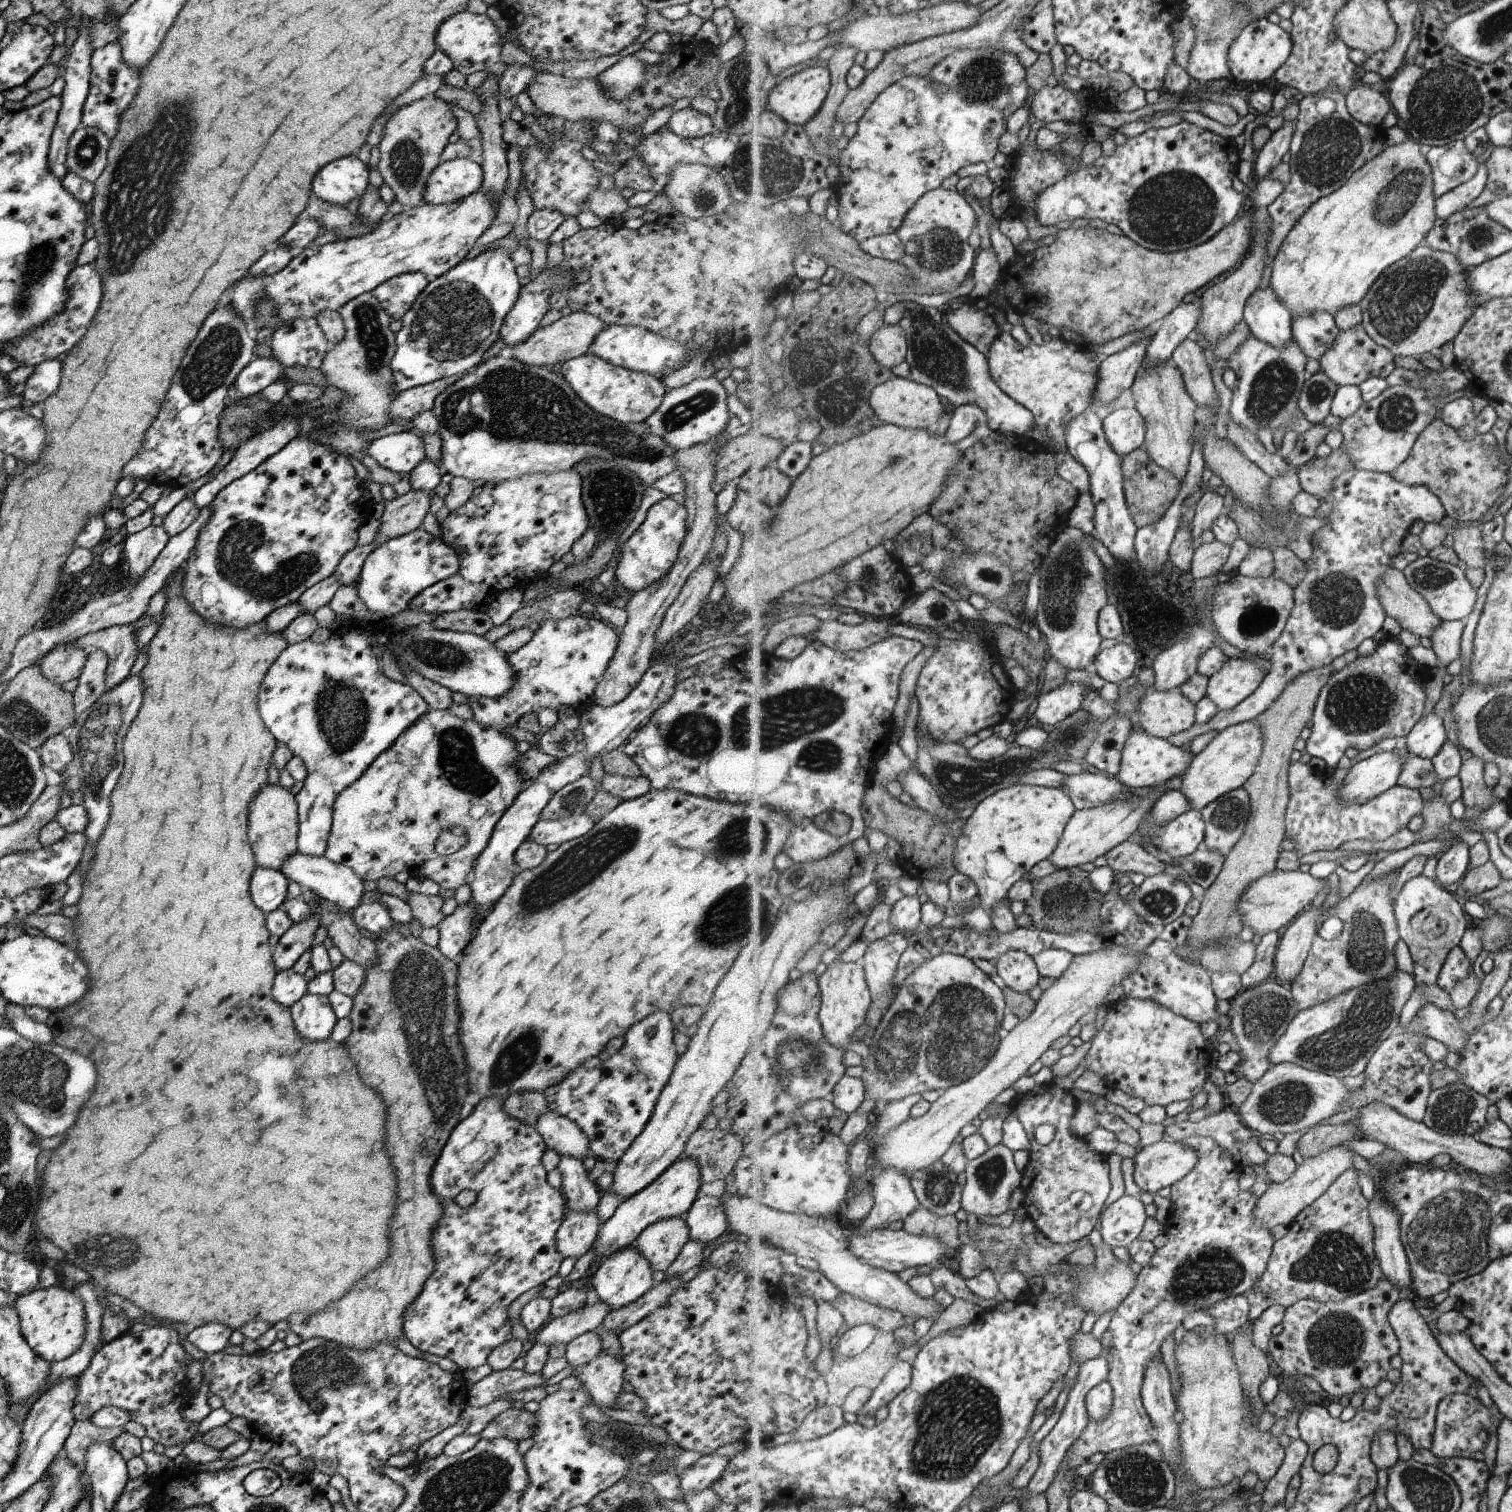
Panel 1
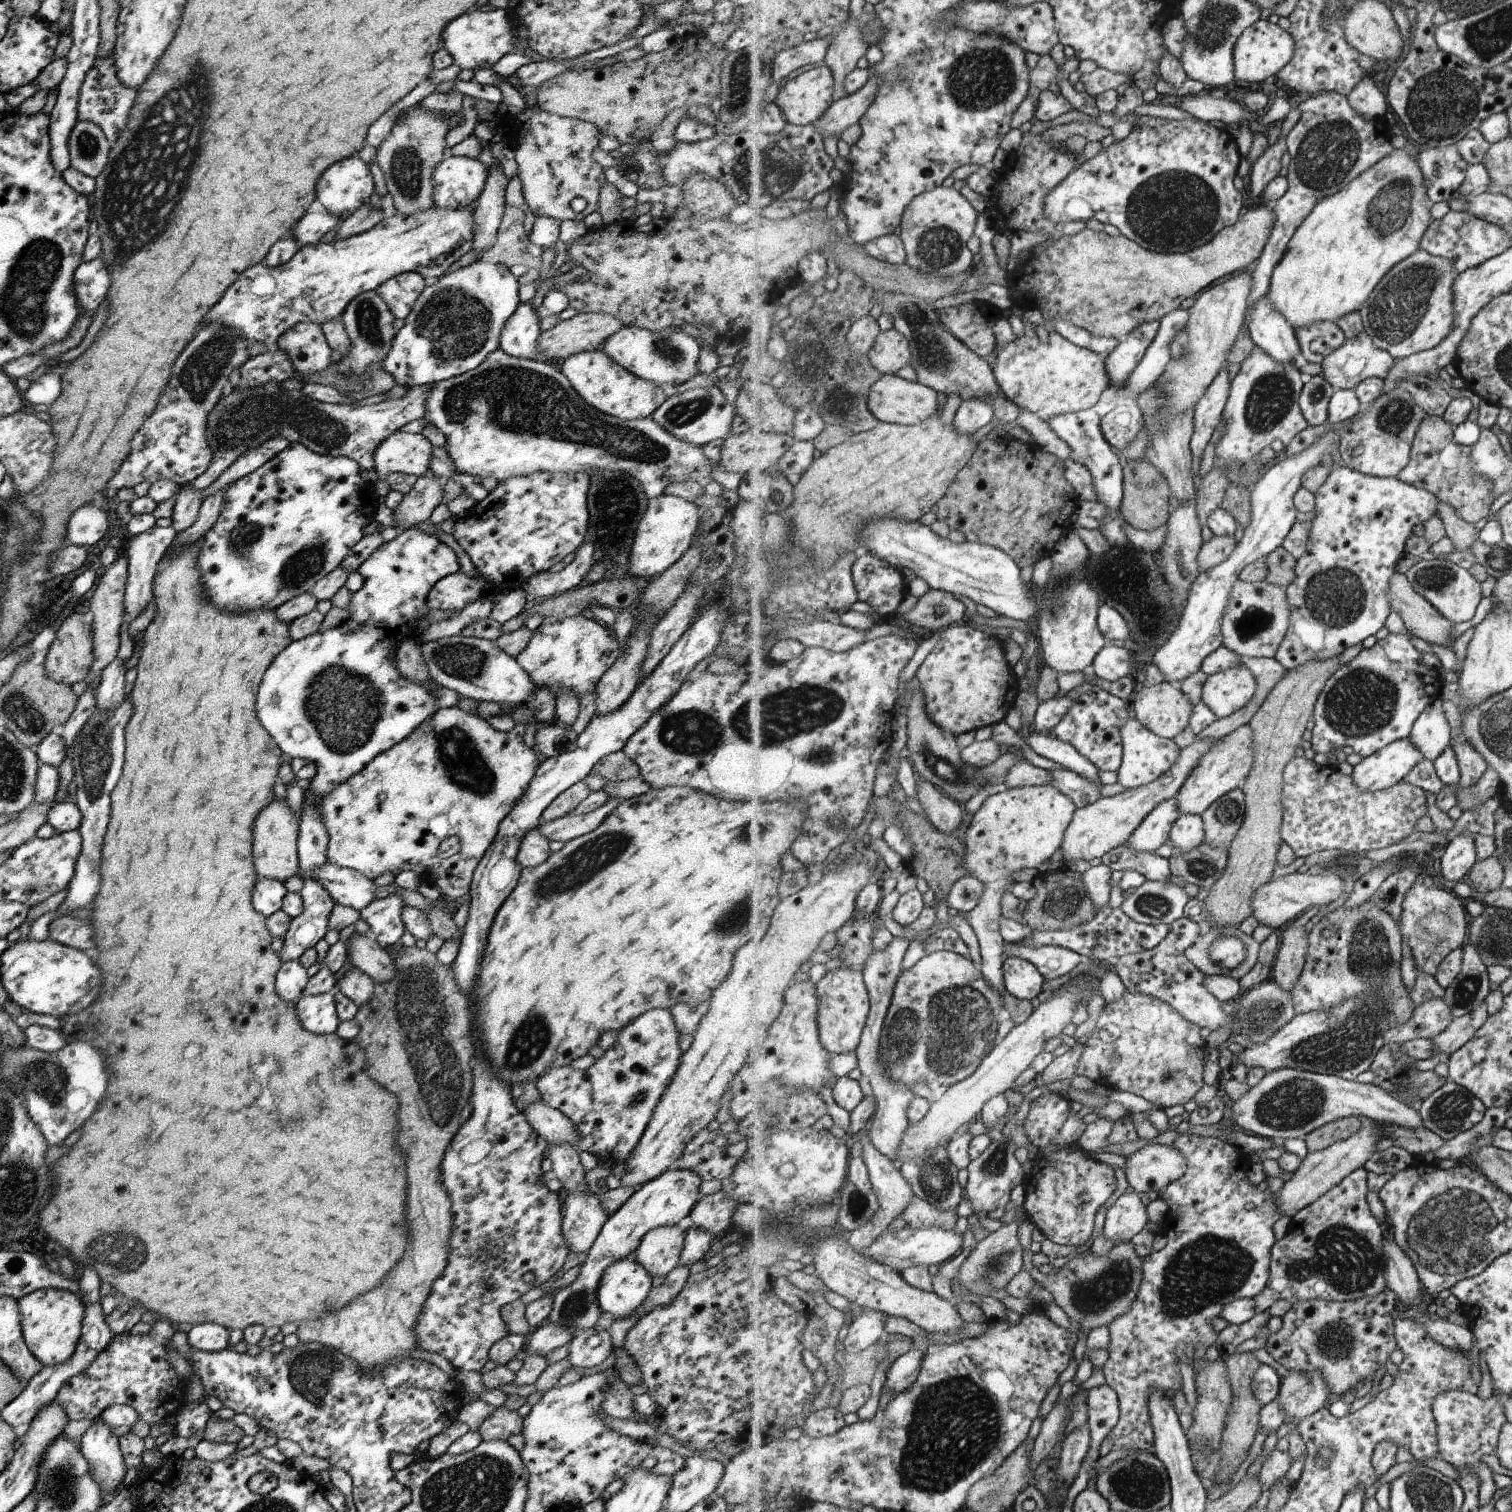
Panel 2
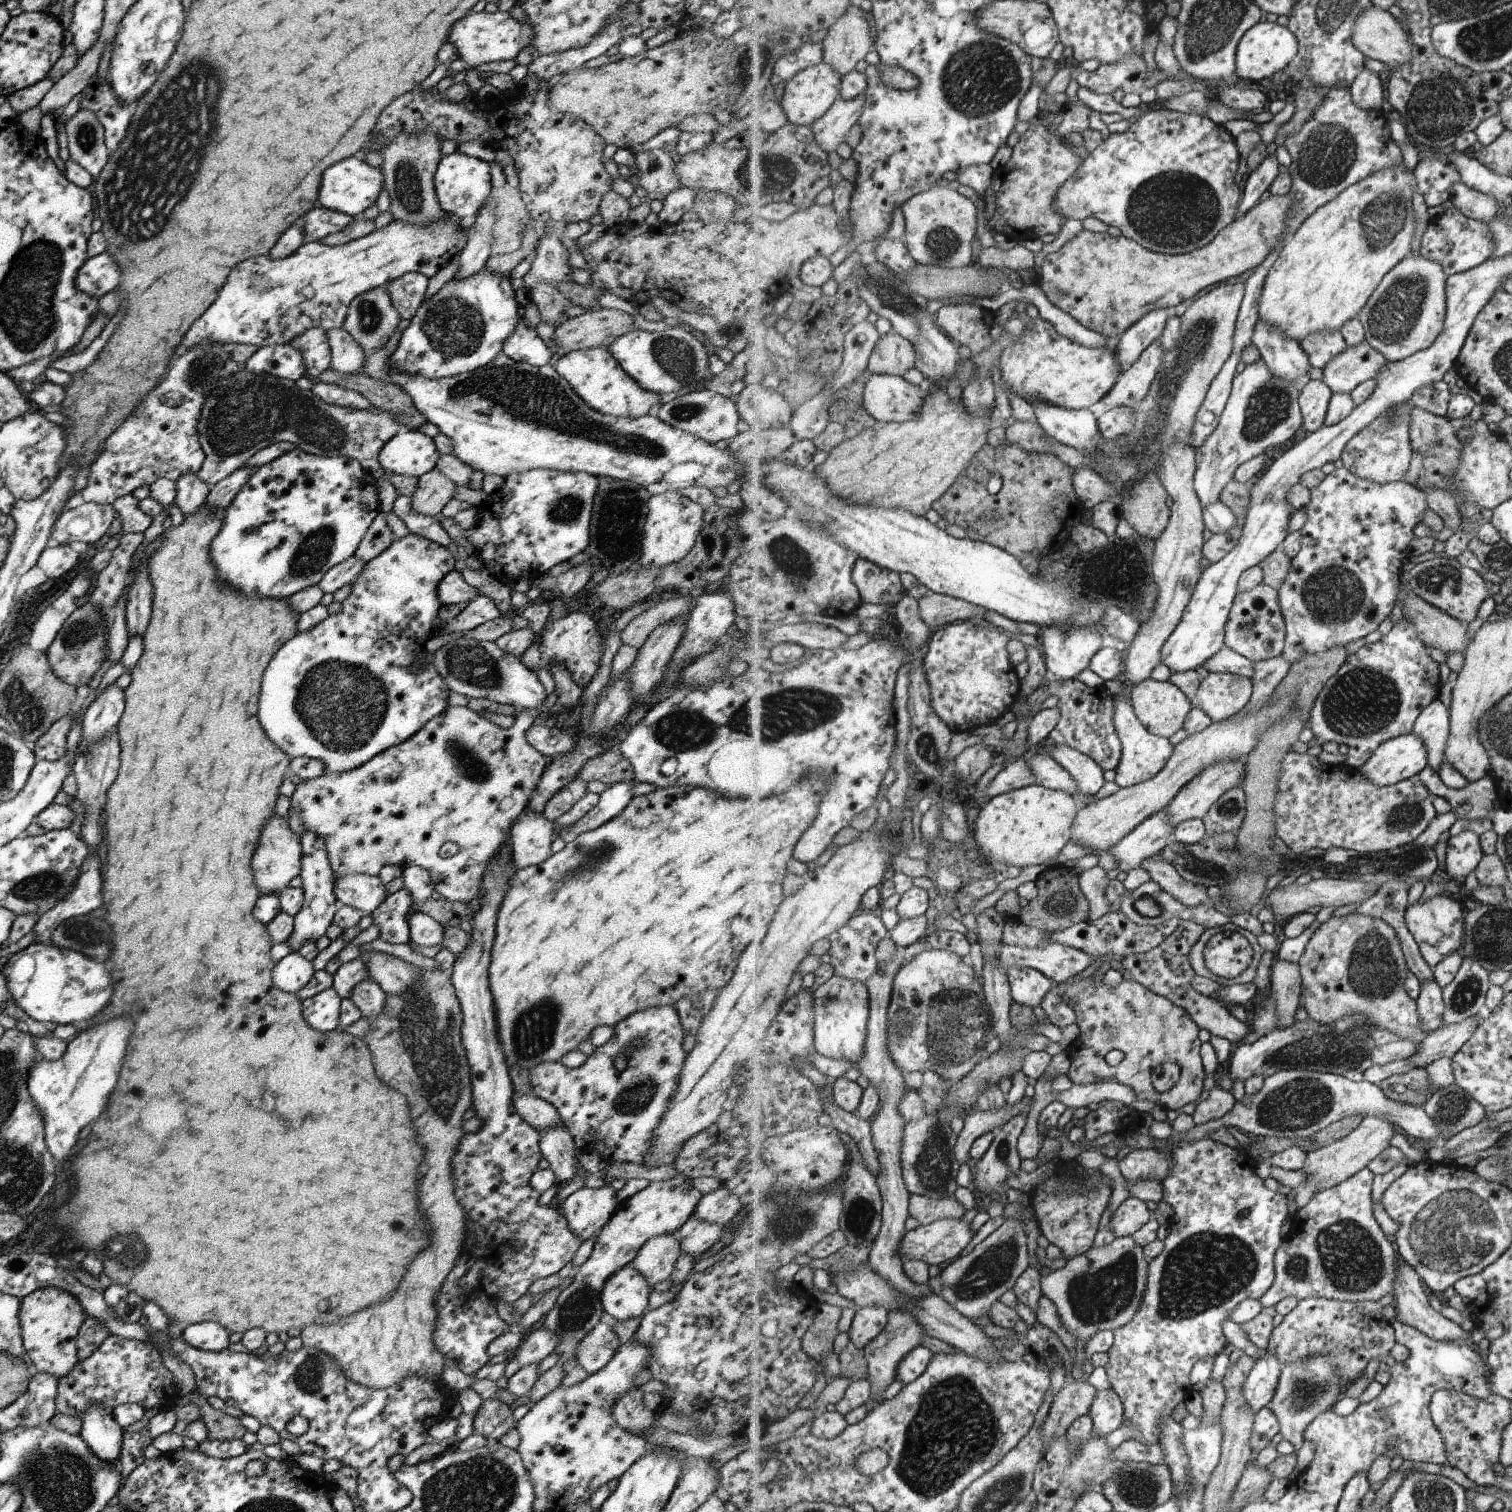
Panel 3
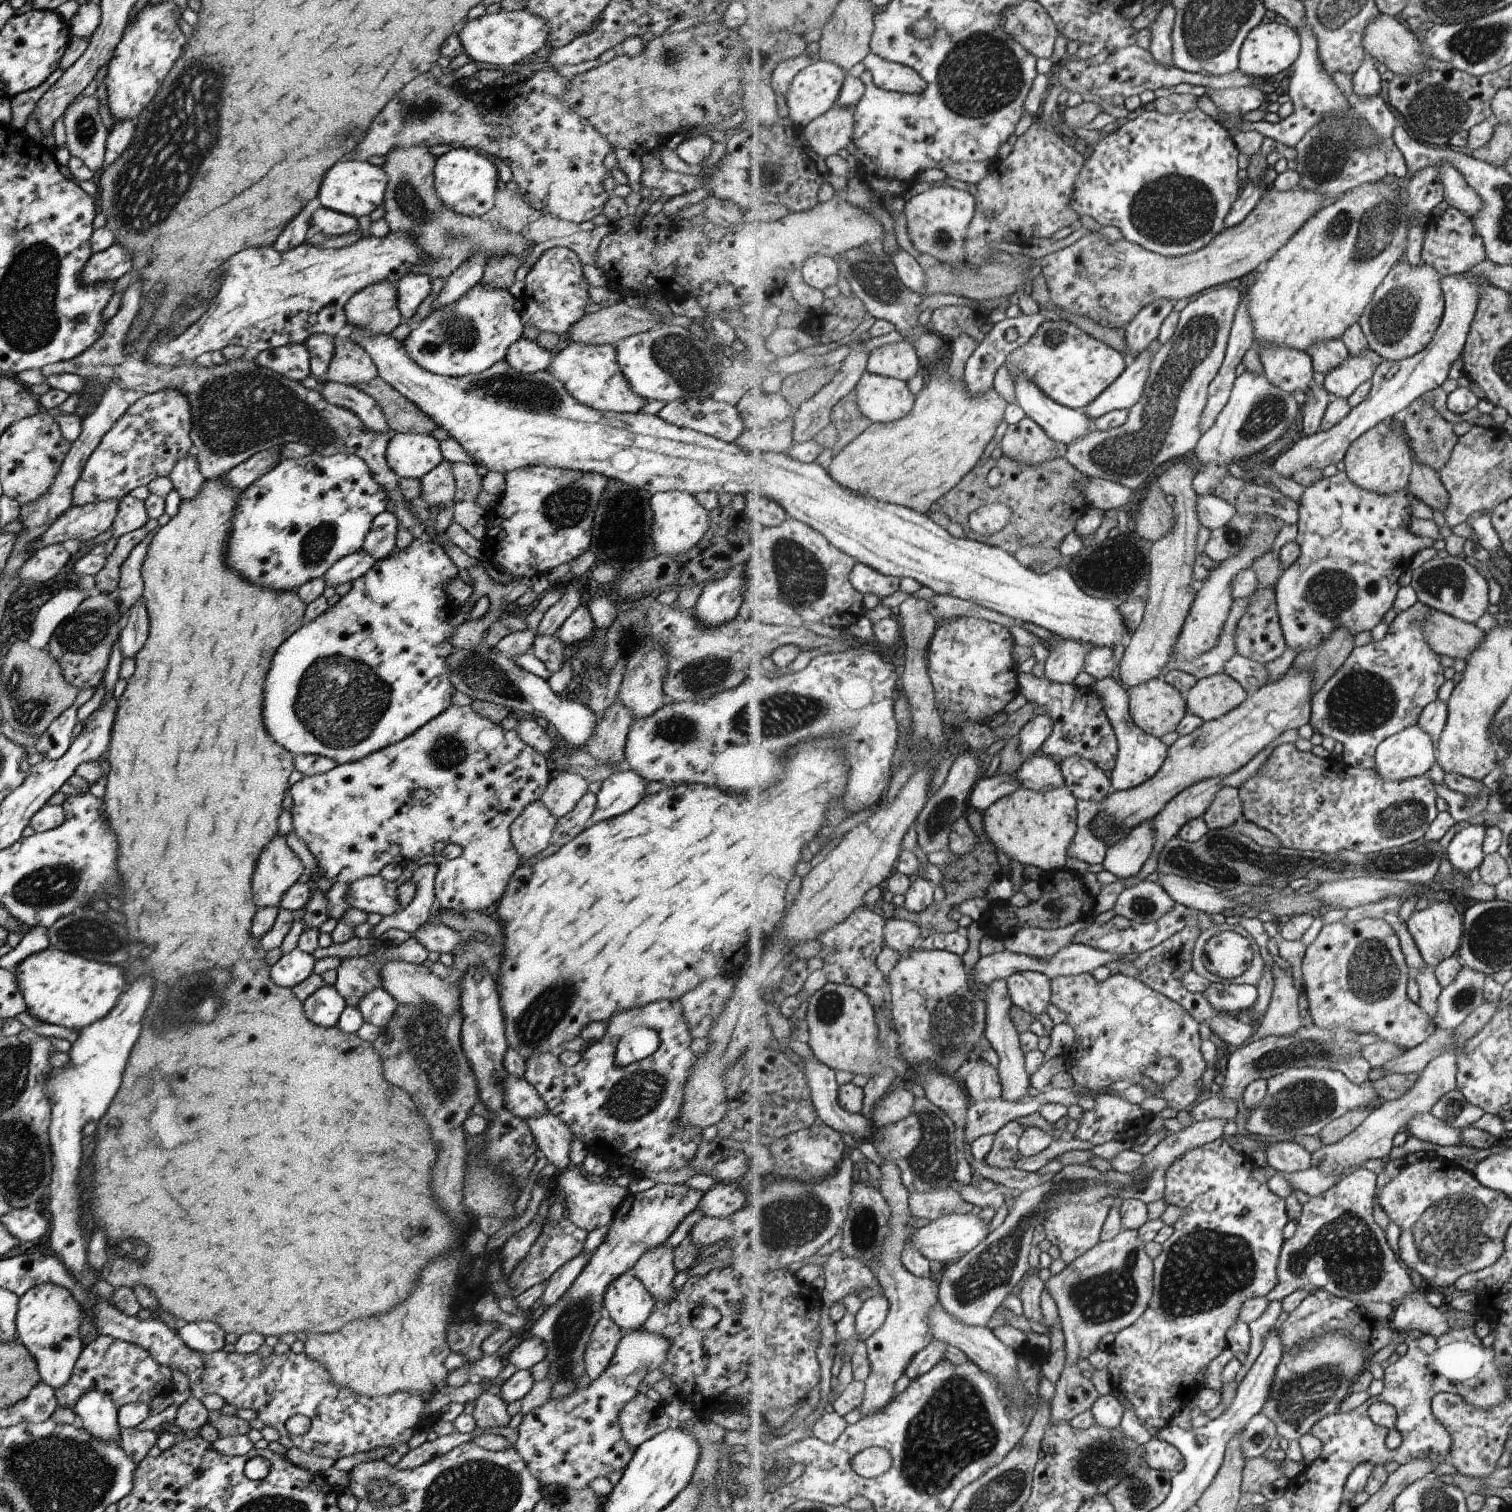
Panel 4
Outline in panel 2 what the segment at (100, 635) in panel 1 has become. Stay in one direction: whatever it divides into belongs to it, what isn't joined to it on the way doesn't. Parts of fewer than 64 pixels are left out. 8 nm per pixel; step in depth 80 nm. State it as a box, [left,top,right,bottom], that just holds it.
[95,658,128,712]

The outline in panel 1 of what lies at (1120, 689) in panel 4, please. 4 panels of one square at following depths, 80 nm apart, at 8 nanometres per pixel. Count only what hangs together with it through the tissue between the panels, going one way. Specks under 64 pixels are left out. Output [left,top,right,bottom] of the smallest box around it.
[1118,728,1195,788]

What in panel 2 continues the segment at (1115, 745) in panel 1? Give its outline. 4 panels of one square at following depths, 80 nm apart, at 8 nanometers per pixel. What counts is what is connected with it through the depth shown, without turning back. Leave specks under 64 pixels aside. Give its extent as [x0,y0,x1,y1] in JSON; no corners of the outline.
[1052,683,1134,774]

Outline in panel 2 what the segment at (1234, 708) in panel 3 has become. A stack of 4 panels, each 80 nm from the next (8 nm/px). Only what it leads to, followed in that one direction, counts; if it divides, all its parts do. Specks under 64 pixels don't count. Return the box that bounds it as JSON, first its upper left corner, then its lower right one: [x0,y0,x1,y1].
[1202,666,1257,719]

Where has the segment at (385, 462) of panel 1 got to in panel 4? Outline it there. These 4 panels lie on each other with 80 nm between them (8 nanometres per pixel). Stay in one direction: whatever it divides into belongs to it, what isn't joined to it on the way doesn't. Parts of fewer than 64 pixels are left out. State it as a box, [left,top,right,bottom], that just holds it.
[385,433,441,480]

